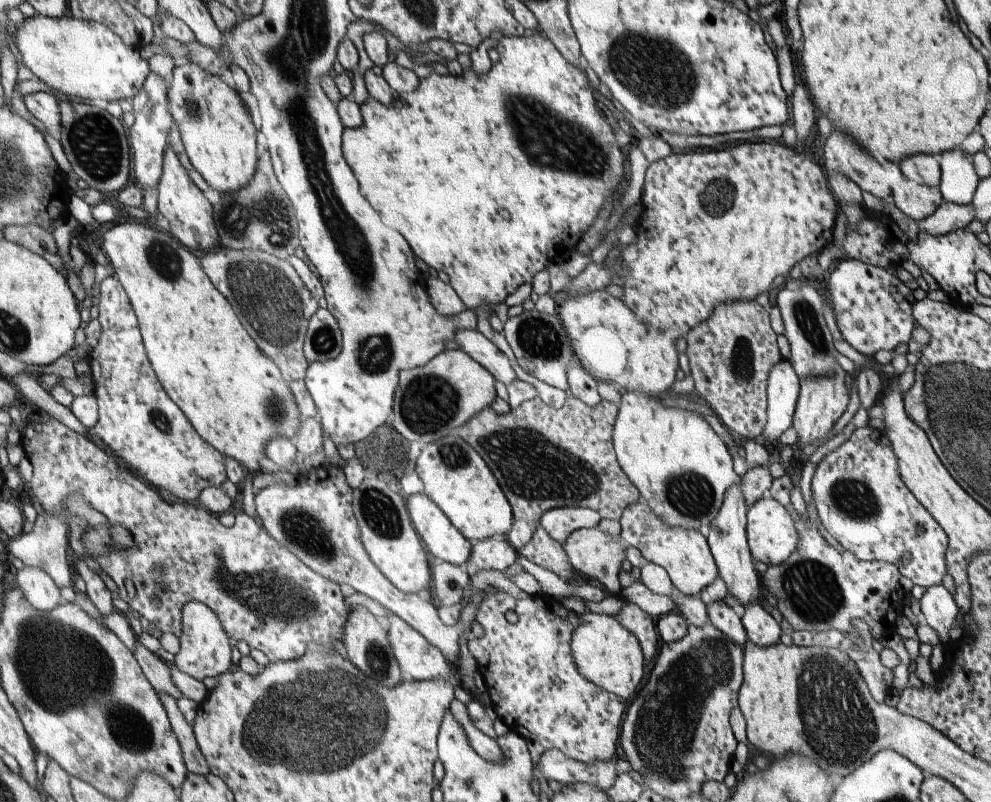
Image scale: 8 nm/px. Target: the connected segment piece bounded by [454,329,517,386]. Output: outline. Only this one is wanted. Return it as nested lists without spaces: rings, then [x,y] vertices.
[[[461,329],[454,340],[464,353],[479,362],[492,374],[496,381],[508,386],[516,380],[516,372],[506,354],[503,354],[486,336],[477,329]]]

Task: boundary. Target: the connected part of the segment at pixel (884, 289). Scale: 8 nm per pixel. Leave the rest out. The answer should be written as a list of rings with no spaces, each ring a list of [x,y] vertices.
[[[842,260],[828,280],[833,312],[842,339],[860,354],[874,359],[880,350],[890,353],[899,344],[908,343],[916,327],[913,307],[908,300],[898,300],[898,288],[906,288],[896,275],[887,269],[861,262]]]

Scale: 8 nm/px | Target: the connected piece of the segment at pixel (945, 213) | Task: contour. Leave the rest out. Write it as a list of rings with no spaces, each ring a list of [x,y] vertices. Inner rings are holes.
[[[944,201],[929,218],[918,221],[918,227],[925,234],[941,236],[966,228],[974,220],[974,216],[975,213],[970,203],[956,205]]]

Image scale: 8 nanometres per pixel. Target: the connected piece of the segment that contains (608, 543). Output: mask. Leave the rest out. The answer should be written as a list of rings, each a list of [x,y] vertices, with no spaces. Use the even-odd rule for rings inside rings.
[[[593,527],[580,529],[571,535],[563,548],[569,557],[572,567],[580,574],[586,574],[590,580],[598,580],[610,592],[620,595],[622,588],[619,584],[622,562],[626,559],[626,547],[620,536],[607,534],[604,530]]]

